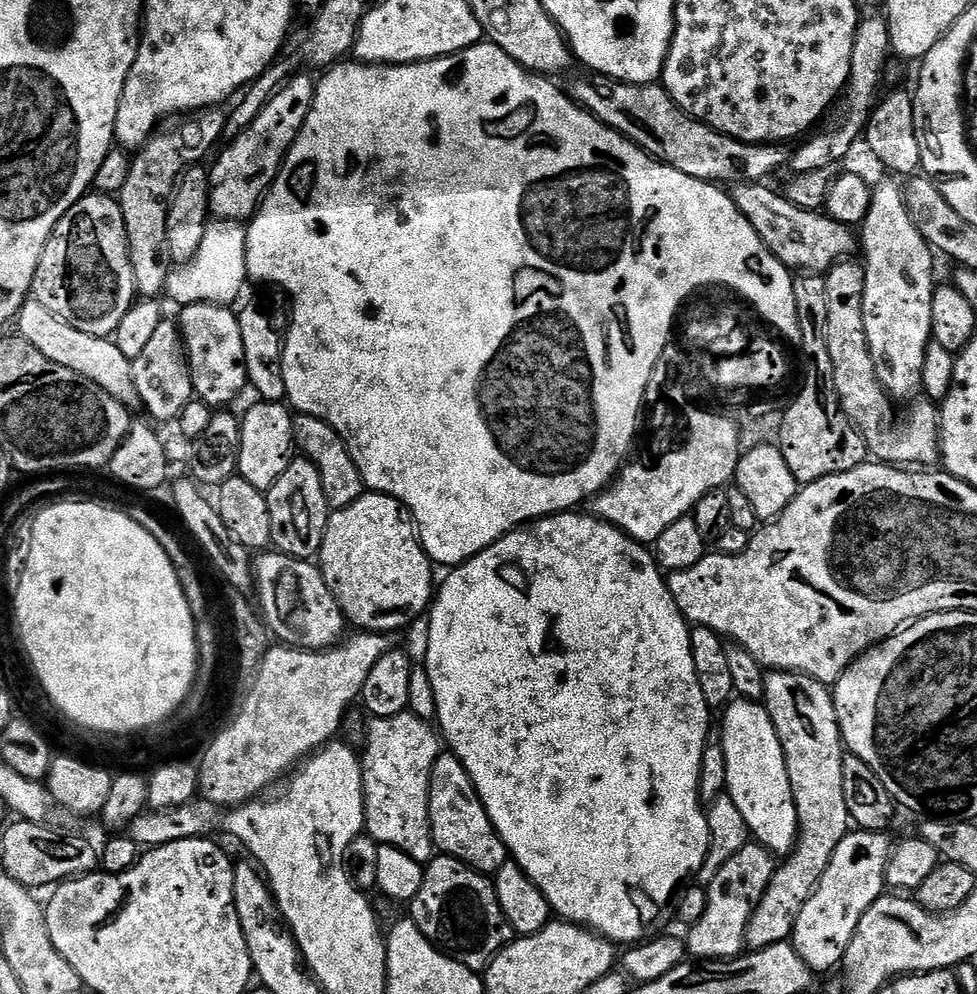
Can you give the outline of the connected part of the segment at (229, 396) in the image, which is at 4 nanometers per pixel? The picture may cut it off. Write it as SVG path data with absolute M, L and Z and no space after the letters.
M185 304L179 309L178 327L187 357L195 399L213 410L232 406L249 387L242 350L240 317L223 304Z

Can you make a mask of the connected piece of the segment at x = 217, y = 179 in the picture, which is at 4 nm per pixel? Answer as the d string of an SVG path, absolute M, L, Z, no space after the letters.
M297 74L286 81L274 98L270 98L262 114L250 122L242 135L230 141L228 149L217 158L216 165L211 165L210 206L216 220L248 222L256 215L260 201L276 181L292 143L306 122L306 114L310 114L317 81L304 75L308 74Z

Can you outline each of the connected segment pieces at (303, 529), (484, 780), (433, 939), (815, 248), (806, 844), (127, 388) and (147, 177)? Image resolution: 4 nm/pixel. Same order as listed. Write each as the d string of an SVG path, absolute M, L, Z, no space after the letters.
M303 458L293 459L290 466L266 493L270 506L271 547L299 560L312 560L322 546L330 509L322 491L322 478L312 463Z
M569 510L557 512L551 516L542 516L539 520L533 520L515 528L512 532L507 532L505 536L498 538L498 542L486 546L486 550L482 550L478 555L471 556L466 563L455 565L449 571L452 573L441 584L439 581L434 592L434 599L426 616L426 621L428 620L428 653L425 654L422 664L430 674L430 686L434 686L435 723L442 733L443 743L445 745L448 743L452 747L449 748L451 755L457 756L462 762L466 774L470 774L478 798L482 802L490 822L495 826L496 833L500 835L502 842L508 848L509 857L515 860L517 866L532 879L534 886L538 886L538 890L542 890L542 894L546 896L546 902L550 902L553 913L559 919L570 924L579 924L582 928L590 928L597 936L602 936L617 946L635 946L651 933L648 932L651 928L654 930L653 933L660 934L667 929L664 927L668 923L673 923L674 901L677 899L678 889L685 883L683 880L687 876L695 877L699 873L704 860L708 857L710 826L705 805L700 799L700 767L702 766L702 750L706 746L710 731L710 725L708 725L710 709L706 698L702 698L702 686L698 686L698 674L694 670L694 654L690 650L690 638L692 637L690 625L678 610L668 589L665 573L656 563L655 555L645 545L631 540L625 532L618 530L613 524L607 524L605 520L592 514L579 516L578 513L579 511Z
M436 854L427 862L421 889L410 909L410 917L429 943L470 971L483 973L514 936L498 906L495 883L452 856Z
M767 183L733 184L730 188L732 201L738 210L754 226L758 238L778 258L778 262L785 264L796 274L827 274L835 264L851 257L852 251L857 251L858 236L849 225L839 224L832 216L823 211L811 212L794 206L779 191L767 188Z
M779 670L769 671L764 681L766 690L762 703L782 742L800 830L796 833L795 846L773 872L770 886L766 886L762 902L758 902L750 918L744 943L752 950L783 944L791 937L802 906L806 906L816 892L822 874L826 874L826 866L830 866L830 858L834 858L834 850L838 850L838 842L850 831L846 794L842 791L846 745L840 735L836 702L829 685L819 684L801 672Z
M29 298L20 308L20 315L14 321L18 335L26 338L34 350L46 354L50 362L58 362L58 366L66 366L66 370L74 370L74 374L82 374L94 386L98 386L106 394L110 394L119 404L134 406L140 404L139 394L131 377L132 361L118 350L115 339L94 334L82 334L82 330L74 330L57 316L52 316L46 306L42 306L34 298Z
M219 107L206 108L195 114L184 114L173 119L132 156L130 178L126 178L126 186L122 186L118 199L126 226L130 266L134 274L137 297L156 298L159 297L159 292L161 295L167 289L170 271L166 238L168 202L176 191L179 176L186 169L204 162L208 151L224 140L224 127L228 117L220 111Z

